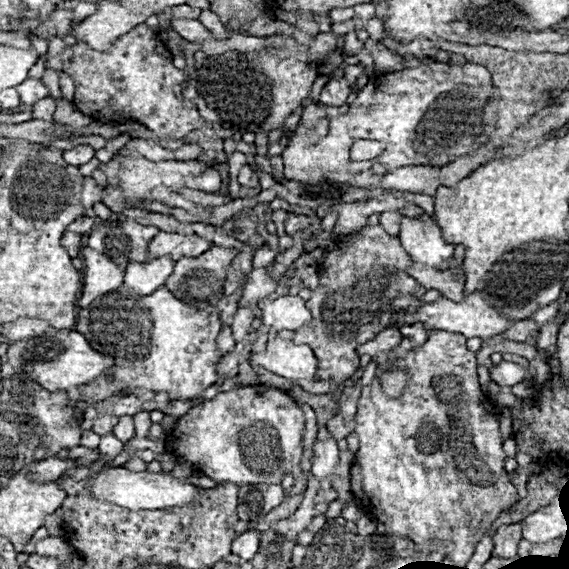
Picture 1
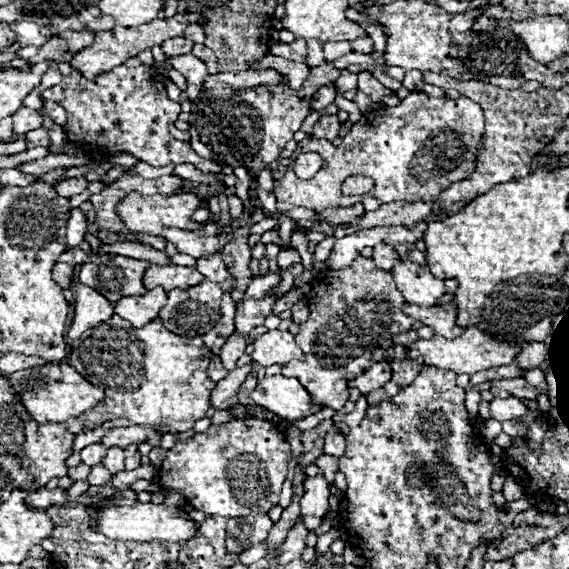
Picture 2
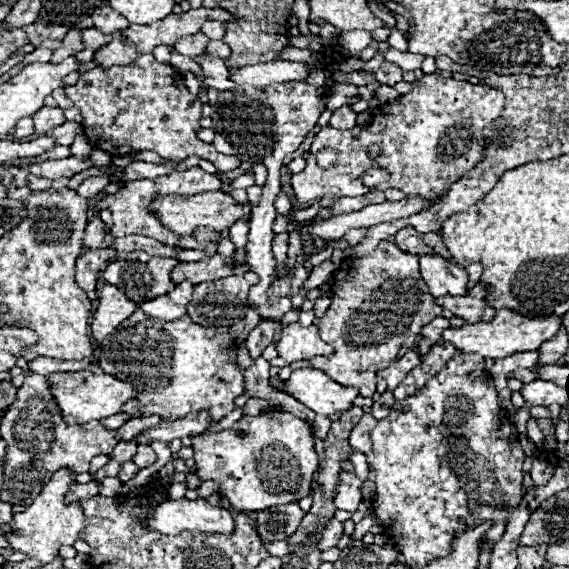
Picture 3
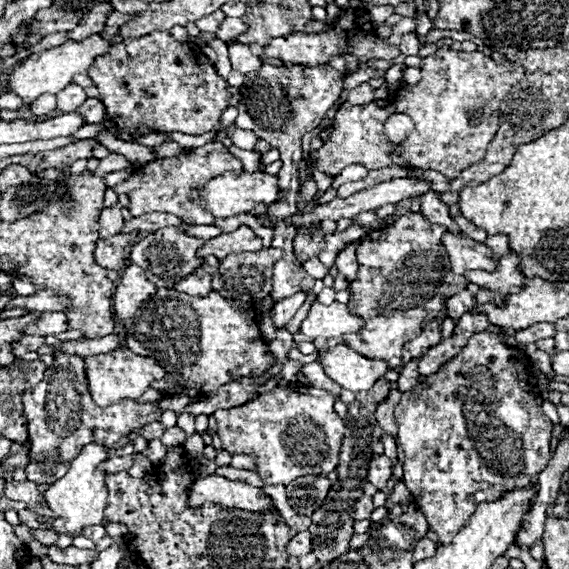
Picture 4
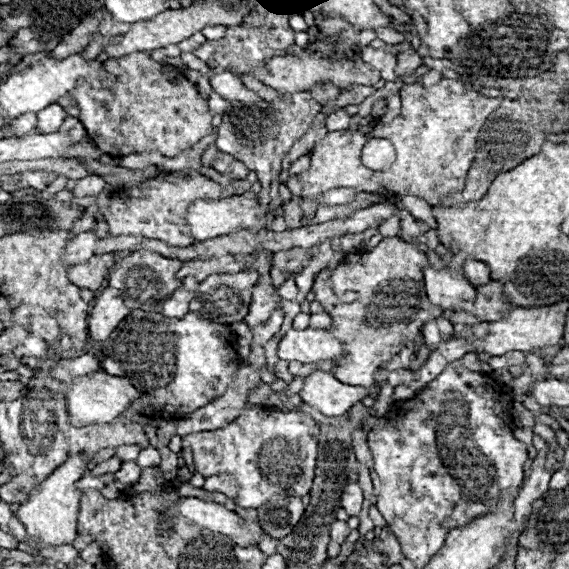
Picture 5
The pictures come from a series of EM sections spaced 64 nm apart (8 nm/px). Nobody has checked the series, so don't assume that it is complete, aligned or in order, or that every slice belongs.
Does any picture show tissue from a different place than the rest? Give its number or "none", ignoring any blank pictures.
none

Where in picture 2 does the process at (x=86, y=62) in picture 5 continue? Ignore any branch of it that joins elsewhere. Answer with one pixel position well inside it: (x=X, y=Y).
(x=1, y=97)

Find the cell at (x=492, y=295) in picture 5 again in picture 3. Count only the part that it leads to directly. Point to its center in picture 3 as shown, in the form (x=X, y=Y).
(x=473, y=308)

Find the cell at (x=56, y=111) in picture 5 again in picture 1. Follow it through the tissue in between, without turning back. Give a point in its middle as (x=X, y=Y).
(x=31, y=92)

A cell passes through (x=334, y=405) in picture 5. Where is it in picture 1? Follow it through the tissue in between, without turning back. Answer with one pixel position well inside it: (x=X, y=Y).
(x=290, y=361)

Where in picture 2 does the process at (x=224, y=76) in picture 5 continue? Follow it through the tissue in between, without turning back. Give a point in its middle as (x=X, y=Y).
(x=192, y=68)

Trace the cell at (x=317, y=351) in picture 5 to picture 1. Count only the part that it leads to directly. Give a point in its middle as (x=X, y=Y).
(x=289, y=312)

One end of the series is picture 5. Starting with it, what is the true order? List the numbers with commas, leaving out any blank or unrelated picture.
5, 4, 3, 2, 1

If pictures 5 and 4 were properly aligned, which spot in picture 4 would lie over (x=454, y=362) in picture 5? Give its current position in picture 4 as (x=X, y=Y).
(x=479, y=335)

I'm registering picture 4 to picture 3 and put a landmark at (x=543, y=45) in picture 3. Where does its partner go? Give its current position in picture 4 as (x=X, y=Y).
(x=562, y=17)

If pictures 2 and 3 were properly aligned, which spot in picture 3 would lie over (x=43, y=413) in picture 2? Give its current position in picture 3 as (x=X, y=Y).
(x=71, y=413)

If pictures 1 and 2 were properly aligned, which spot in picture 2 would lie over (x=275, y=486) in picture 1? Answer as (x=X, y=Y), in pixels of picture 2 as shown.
(x=263, y=520)

